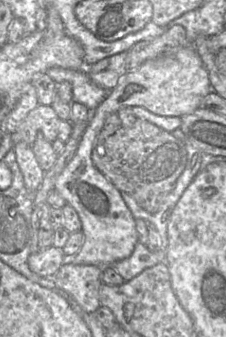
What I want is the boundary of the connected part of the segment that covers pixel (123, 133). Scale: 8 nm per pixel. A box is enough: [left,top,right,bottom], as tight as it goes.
[91,119,187,213]

